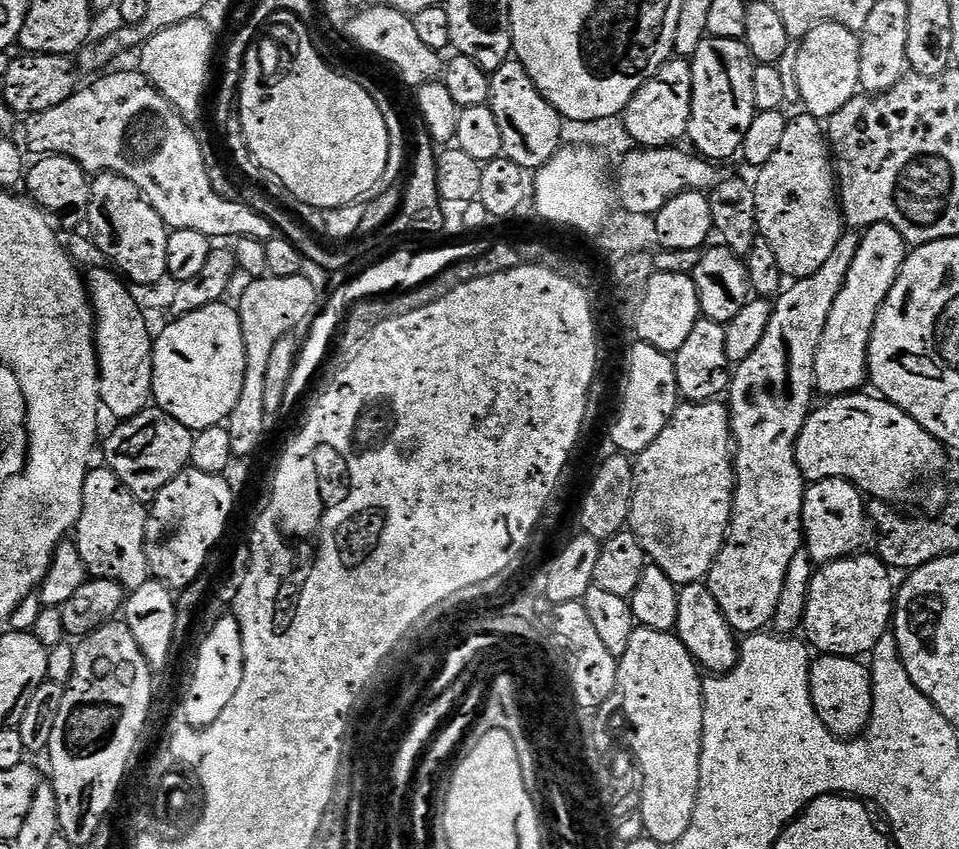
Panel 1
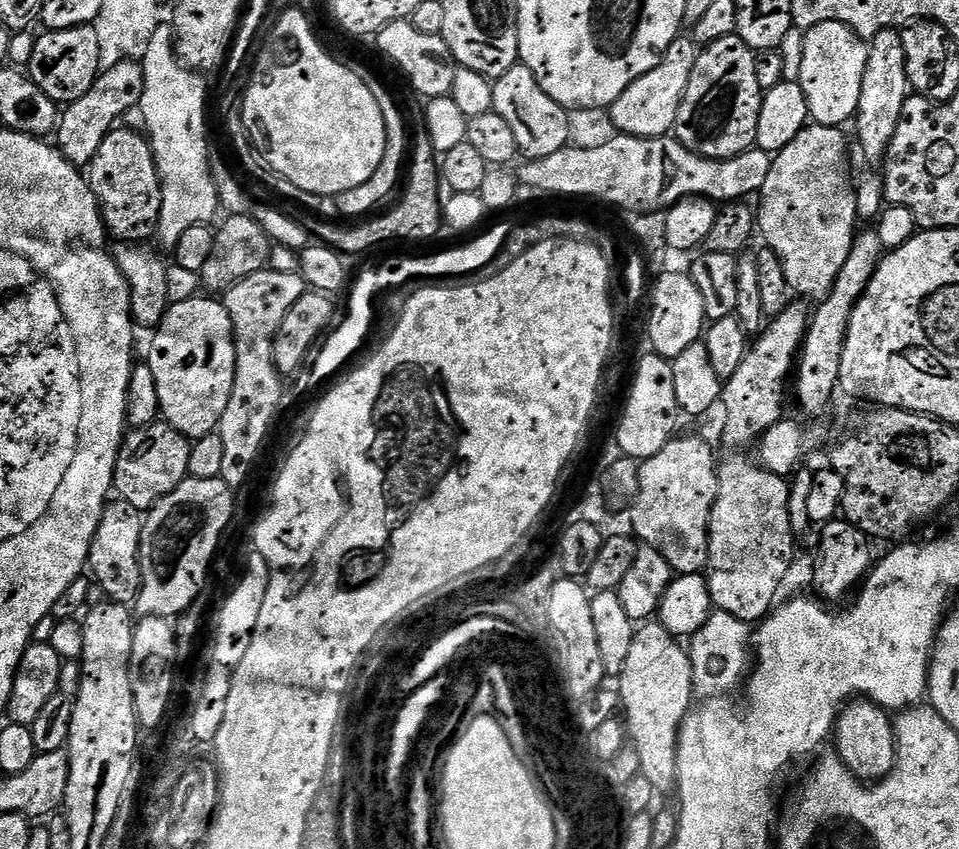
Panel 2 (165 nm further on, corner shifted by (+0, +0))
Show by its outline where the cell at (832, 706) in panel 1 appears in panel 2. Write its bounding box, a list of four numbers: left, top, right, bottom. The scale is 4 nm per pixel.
[834,698,896,782]

